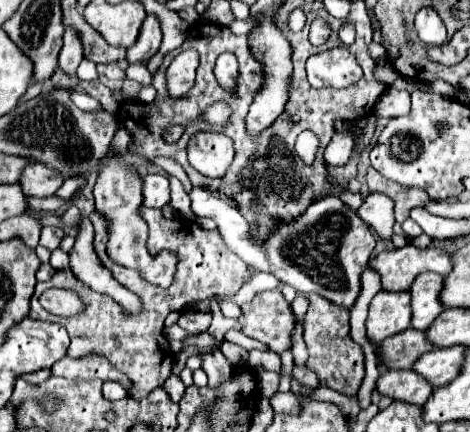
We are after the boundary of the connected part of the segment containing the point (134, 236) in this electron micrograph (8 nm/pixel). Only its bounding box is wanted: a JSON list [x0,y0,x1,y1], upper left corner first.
[94,145,176,285]

